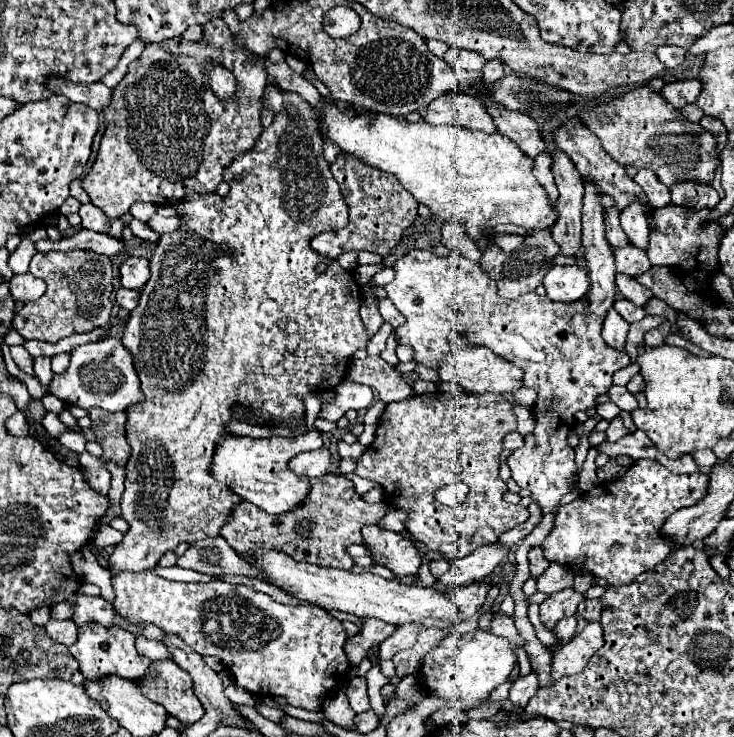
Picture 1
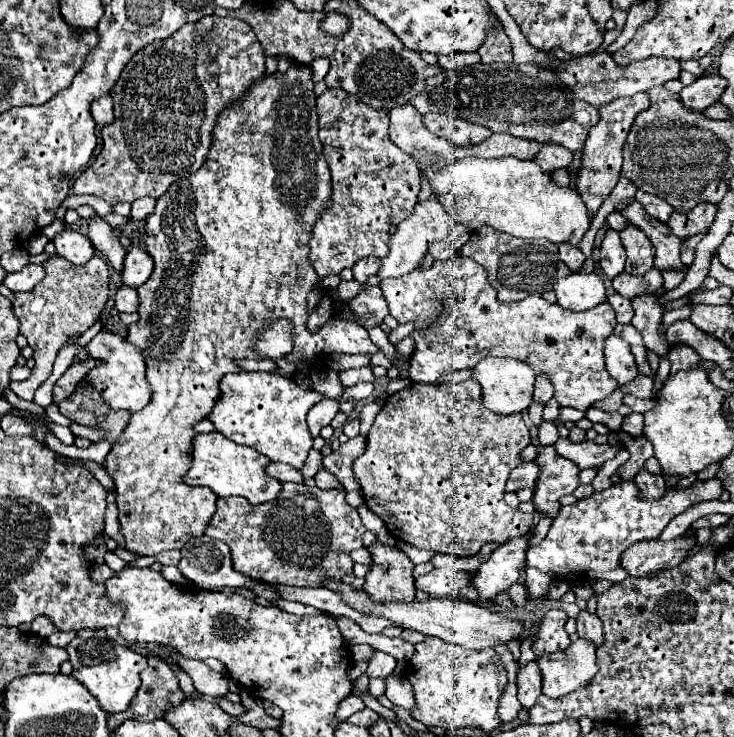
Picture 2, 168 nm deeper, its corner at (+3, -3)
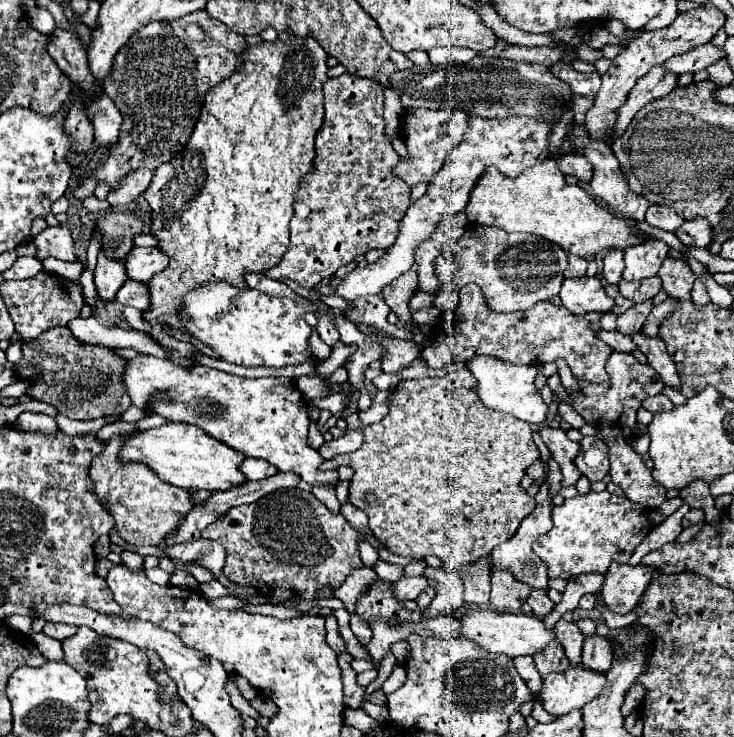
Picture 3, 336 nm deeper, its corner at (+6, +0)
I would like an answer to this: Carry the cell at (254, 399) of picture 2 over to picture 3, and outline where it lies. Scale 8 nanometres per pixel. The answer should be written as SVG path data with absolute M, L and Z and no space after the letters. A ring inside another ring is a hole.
M137 356L127 362L125 386L137 408L153 410L169 422L195 424L205 434L241 452L243 456L263 458L279 472L295 472L311 486L335 486L339 482L337 472L321 472L324 459L315 448L309 448L307 439L311 420L307 404L295 382L289 378L249 380L199 364L185 368L173 364L171 360ZM161 392L167 394L167 398L151 402L151 398Z

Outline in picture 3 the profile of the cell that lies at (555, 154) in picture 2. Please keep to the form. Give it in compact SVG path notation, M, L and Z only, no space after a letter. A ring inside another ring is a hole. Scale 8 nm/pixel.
M565 154L559 158L559 166L563 174L571 174L581 182L589 182L593 176L593 166L589 166L587 158L581 154Z

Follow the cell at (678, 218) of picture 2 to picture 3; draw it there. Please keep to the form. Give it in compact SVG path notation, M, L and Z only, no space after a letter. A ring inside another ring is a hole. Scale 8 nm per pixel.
M695 218L695 220L685 222L681 226L681 230L677 230L675 234L689 248L707 248L711 244L709 222L703 218Z

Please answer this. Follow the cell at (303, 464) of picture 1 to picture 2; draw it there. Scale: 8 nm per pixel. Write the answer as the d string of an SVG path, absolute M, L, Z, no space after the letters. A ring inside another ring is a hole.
M270 463L268 465L268 475L276 477L282 483L286 483L286 481L304 483L304 475L298 469L294 469L292 465L286 465L286 463Z

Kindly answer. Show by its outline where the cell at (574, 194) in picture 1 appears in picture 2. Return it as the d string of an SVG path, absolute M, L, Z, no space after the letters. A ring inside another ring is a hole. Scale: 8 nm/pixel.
M558 243L558 253L560 253L560 259L568 265L570 271L578 271L582 267L584 259L586 259L584 253L570 243Z

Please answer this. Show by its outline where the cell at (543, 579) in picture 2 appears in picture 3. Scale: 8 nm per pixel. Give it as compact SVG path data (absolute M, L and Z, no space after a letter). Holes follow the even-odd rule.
M535 590L533 596L527 598L527 604L531 606L531 610L533 610L533 614L535 614L537 618L545 618L549 612L553 612L553 606L555 606L555 604L547 598L547 592L545 592L545 590Z

